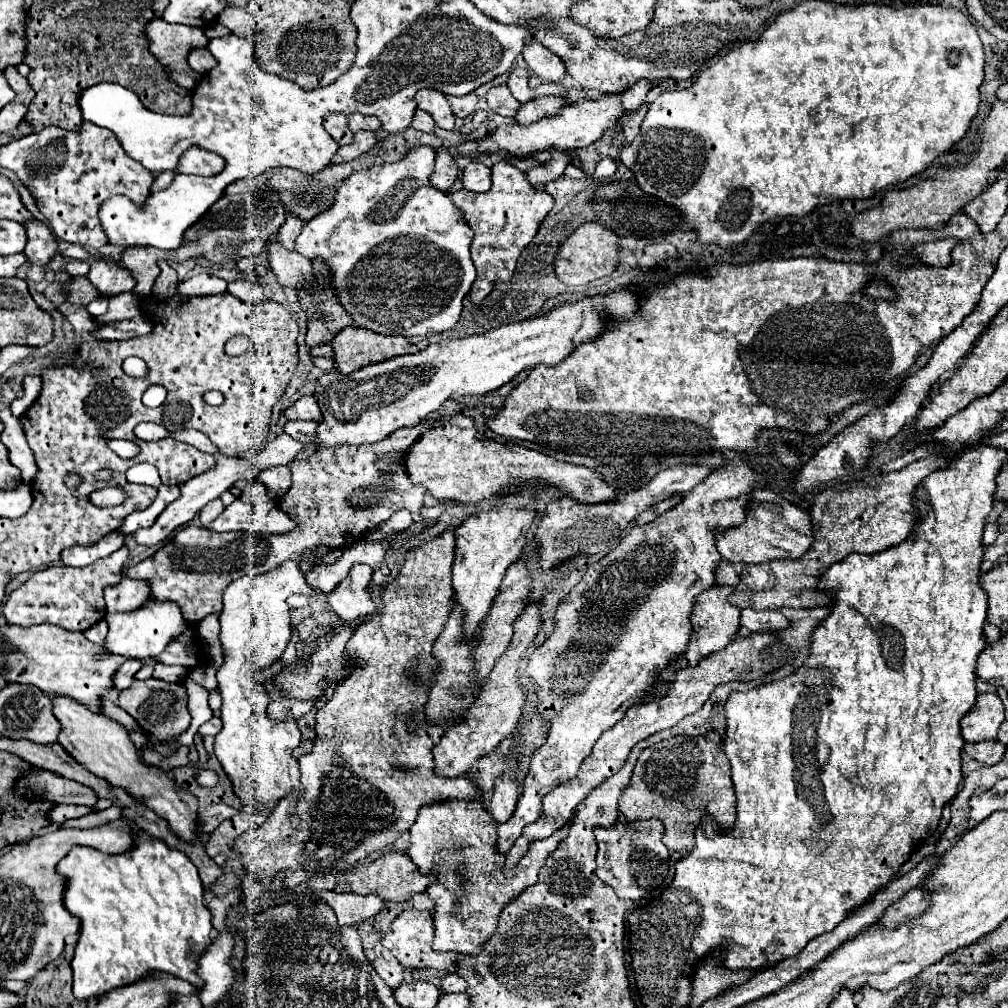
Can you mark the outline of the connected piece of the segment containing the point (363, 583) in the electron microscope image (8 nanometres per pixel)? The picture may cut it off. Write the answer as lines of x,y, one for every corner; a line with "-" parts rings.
354,564
350,574
334,590
334,612
344,622
354,622
360,616
376,612
376,604
368,592
372,568
366,564

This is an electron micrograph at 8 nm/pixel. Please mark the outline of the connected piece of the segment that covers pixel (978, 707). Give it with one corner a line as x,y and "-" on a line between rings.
978,694
972,710
960,720
962,738
966,742
996,740
998,728
1004,722
1004,706
996,694

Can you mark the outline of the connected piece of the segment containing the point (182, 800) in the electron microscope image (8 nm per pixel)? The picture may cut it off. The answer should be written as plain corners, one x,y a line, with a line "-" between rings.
52,696
54,704
54,716
60,720
60,736
58,744
74,758
78,760
86,770
96,774
98,778
108,780
114,786
124,788
132,796
140,796
146,800
146,806
152,808
156,814
164,816
170,824
170,830
182,838
182,840
196,840
196,818
198,818
198,800
180,790
170,774
162,772
160,768
152,768
144,764
136,754
136,746
128,738
128,730
124,726
116,724
114,720
92,712
88,706
68,700
68,696

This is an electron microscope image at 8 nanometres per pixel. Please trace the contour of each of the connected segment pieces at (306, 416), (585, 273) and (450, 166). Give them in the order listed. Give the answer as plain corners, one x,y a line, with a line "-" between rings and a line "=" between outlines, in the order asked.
302,396
292,406
286,408
284,416
288,420
316,420
316,422
320,422
320,418
322,418
314,396
=
586,222
580,228
560,244
554,260
554,272
560,282
568,286
584,286
596,278
604,278
612,274
618,266
618,236
606,228
602,228
596,222
=
438,148
436,150
436,170
432,174
432,184
444,192
448,192
454,184
458,176
458,168
456,168
456,160
450,152
450,148

